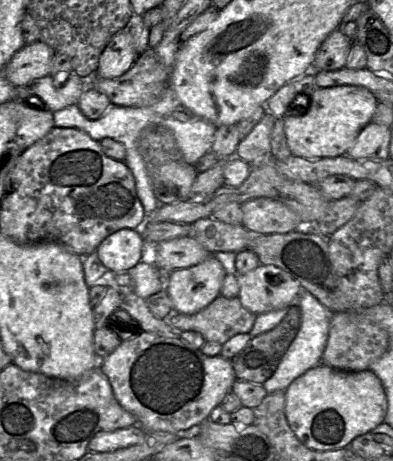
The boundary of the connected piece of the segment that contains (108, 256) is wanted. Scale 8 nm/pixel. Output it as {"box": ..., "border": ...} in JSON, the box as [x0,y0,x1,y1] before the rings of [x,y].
{"box":[95,229,146,274],"border":[[[121,229],[105,238],[95,250],[110,274],[127,272],[146,256],[146,243],[140,231]]]}

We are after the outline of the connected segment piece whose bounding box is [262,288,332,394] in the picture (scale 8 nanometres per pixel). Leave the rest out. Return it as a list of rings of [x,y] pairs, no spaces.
[[[302,288],[302,291],[300,291],[297,297],[293,300],[292,305],[299,306],[300,319],[298,322],[298,332],[282,357],[274,374],[262,384],[267,394],[277,390],[285,391],[293,380],[319,364],[328,339],[332,313],[327,310],[317,298]]]

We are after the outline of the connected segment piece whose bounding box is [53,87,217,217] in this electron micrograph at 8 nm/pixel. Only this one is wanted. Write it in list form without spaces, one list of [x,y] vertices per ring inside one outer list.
[[[167,87],[162,96],[153,105],[145,107],[124,107],[111,105],[107,112],[97,120],[87,119],[78,105],[70,105],[54,113],[54,126],[58,128],[75,128],[87,133],[92,139],[100,142],[104,138],[112,138],[124,145],[126,157],[123,161],[131,170],[138,198],[142,203],[146,217],[152,215],[160,206],[157,201],[148,175],[146,165],[138,149],[142,132],[152,126],[164,128],[172,133],[182,159],[194,165],[202,156],[211,150],[217,126],[210,121],[187,111],[175,95]]]

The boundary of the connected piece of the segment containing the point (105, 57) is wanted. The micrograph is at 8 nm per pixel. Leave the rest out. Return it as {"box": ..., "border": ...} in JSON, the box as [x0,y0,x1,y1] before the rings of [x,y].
{"box":[94,28,138,79],"border":[[[124,28],[117,32],[106,45],[94,76],[101,79],[118,78],[131,68],[138,57],[132,36]]]}

